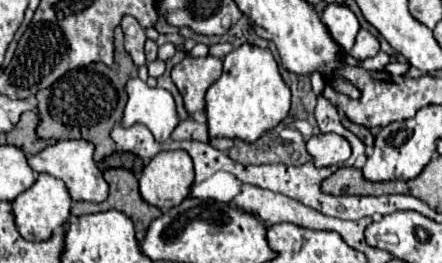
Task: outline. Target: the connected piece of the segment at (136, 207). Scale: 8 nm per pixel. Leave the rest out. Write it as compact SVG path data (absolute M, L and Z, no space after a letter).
M110 168L104 172L106 180L110 184L110 196L102 204L90 204L90 202L74 202L72 214L84 216L84 214L98 214L106 210L120 210L126 214L134 226L136 226L136 238L142 242L148 226L152 220L162 216L162 212L154 206L150 206L138 192L138 180L130 170L124 168Z

